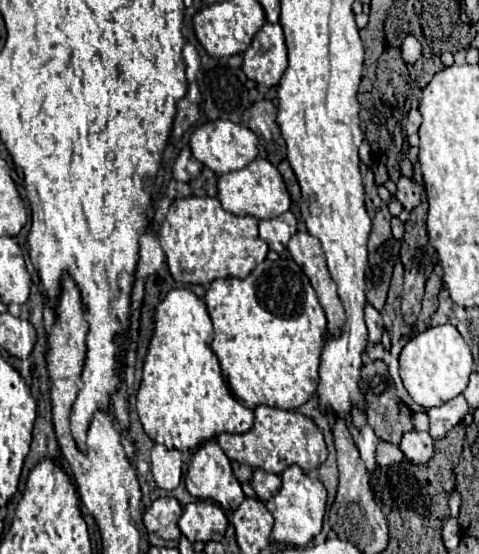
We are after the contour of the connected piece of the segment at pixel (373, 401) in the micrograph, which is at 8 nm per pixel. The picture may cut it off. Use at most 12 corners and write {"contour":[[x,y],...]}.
{"contour":[[383,360],[367,362],[359,388],[373,432],[399,444],[413,412]]}

